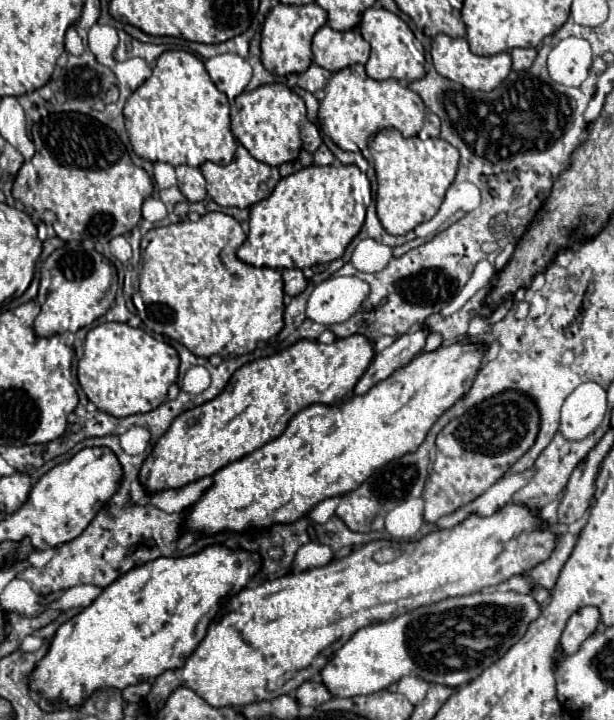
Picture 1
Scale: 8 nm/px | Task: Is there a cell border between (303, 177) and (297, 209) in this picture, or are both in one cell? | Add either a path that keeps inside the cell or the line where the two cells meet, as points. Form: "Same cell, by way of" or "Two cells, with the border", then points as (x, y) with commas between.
Same cell, by way of (300, 194)

